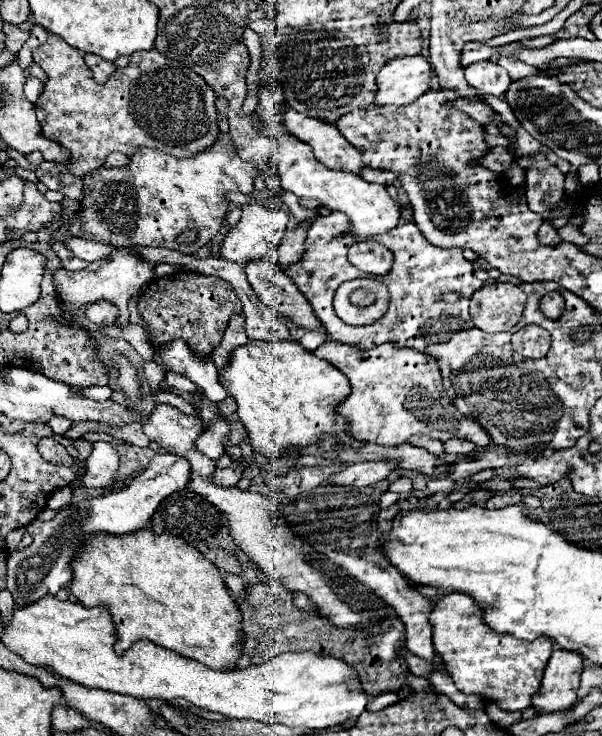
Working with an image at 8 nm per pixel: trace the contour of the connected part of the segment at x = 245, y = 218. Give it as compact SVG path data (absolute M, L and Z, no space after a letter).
M258 203L242 205L242 219L234 227L230 227L230 231L224 235L224 239L218 247L218 255L226 261L242 263L242 265L250 263L250 261L258 261L280 245L280 239L284 237L288 221L290 221L290 217L286 211L260 207Z

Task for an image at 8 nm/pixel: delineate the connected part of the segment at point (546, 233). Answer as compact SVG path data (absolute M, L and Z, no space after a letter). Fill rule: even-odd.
M542 223L540 231L538 231L538 239L540 239L542 245L556 245L556 243L560 243L560 237L558 237L556 229L550 223Z

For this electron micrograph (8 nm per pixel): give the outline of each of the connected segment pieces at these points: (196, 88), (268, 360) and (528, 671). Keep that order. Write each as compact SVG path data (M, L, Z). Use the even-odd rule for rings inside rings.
M50 35L44 45L34 49L32 57L48 75L44 93L36 103L42 135L70 151L68 171L74 177L84 177L104 165L104 157L112 151L132 155L136 147L144 145L182 159L196 157L218 139L212 87L190 67L154 49L132 53L128 67L104 83L94 81L82 53L58 35Z
M248 341L242 347L236 347L232 351L228 365L218 371L218 381L226 389L226 393L236 401L238 405L238 417L244 423L248 437L252 441L254 451L266 455L268 459L276 461L284 453L288 453L288 447L304 447L308 443L316 443L322 433L334 435L340 443L346 445L360 445L354 437L344 431L344 419L336 415L334 407L350 393L348 377L344 377L340 371L336 371L328 361L318 359L312 351L306 351L298 341Z
M448 593L434 605L430 615L434 627L434 647L442 655L456 687L466 695L482 695L504 711L524 711L540 691L544 667L554 643L548 637L522 641L508 633L496 633L484 623L484 609L470 595Z

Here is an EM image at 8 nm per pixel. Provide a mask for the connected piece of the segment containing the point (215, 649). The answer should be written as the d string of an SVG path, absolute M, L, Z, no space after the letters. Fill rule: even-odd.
M140 529L122 537L96 535L88 539L84 549L76 555L72 561L72 571L72 595L84 607L102 607L110 611L112 623L116 627L114 649L118 655L124 655L136 641L152 641L154 645L170 649L188 659L196 659L216 671L238 669L236 663L242 657L240 647L246 637L236 599L230 595L218 567L198 549L186 545L178 537L166 533L154 535L150 529Z

